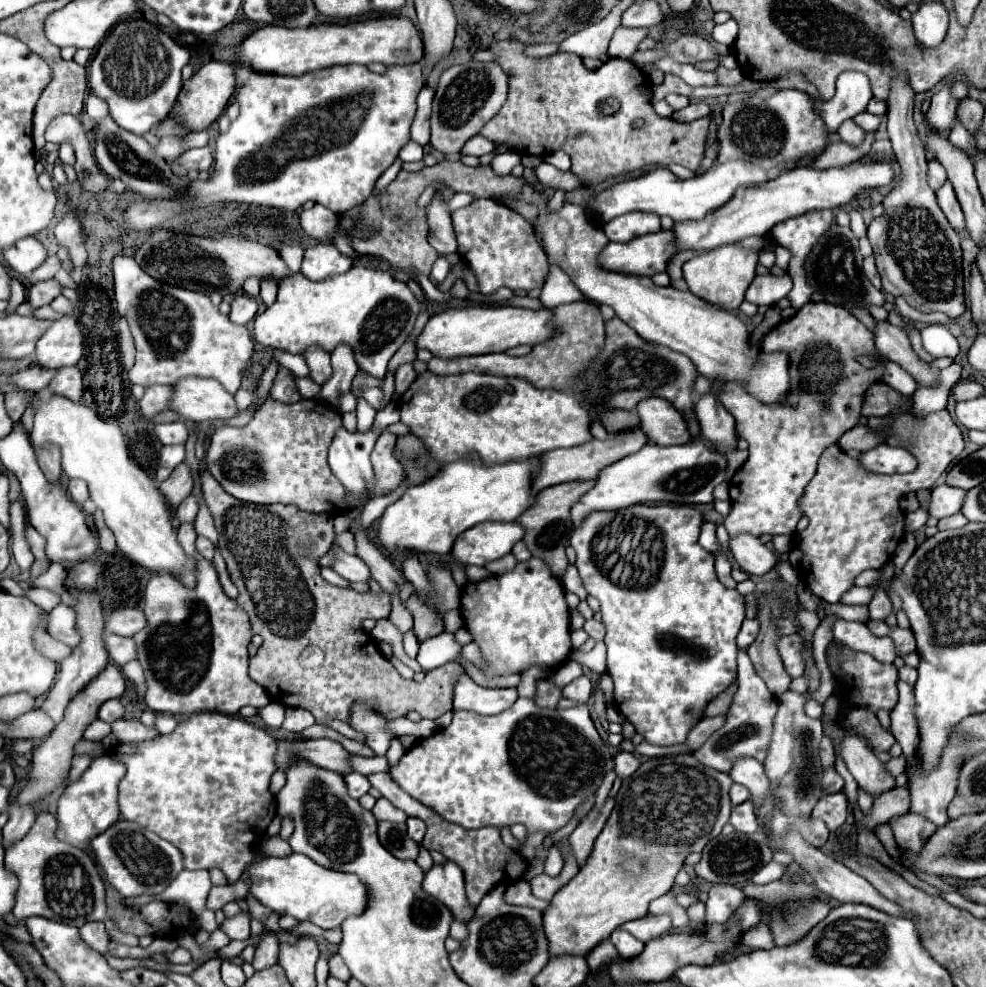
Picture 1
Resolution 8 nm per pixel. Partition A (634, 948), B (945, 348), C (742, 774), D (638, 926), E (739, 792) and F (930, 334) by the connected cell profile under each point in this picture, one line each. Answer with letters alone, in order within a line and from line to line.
A
B F
C
D
E

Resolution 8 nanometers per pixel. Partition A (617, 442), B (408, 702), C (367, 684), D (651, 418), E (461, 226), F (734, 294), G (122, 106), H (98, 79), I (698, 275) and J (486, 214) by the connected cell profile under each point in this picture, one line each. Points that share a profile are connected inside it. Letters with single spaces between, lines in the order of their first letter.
A
B C
D
E J
F I
G H

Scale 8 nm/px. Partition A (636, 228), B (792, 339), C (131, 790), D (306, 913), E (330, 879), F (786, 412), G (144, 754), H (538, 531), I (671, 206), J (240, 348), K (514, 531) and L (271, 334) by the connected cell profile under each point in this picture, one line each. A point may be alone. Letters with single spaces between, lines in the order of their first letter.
A
B F
C G
D E
H
I
J
K
L

